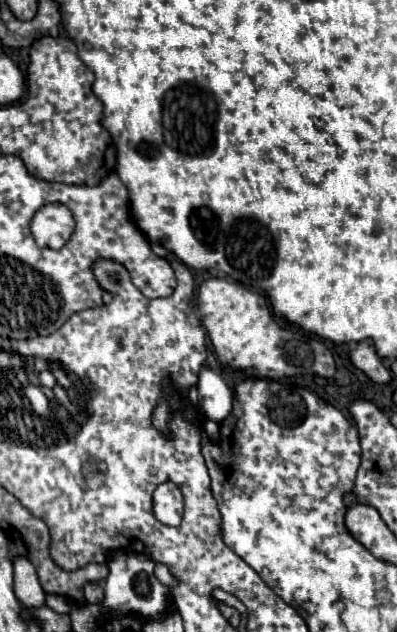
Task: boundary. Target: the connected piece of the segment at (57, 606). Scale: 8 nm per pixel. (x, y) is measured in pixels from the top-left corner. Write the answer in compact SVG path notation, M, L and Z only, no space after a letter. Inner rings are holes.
M48 594L48 596L46 596L46 604L48 604L54 612L70 612L70 602L68 602L66 596Z

